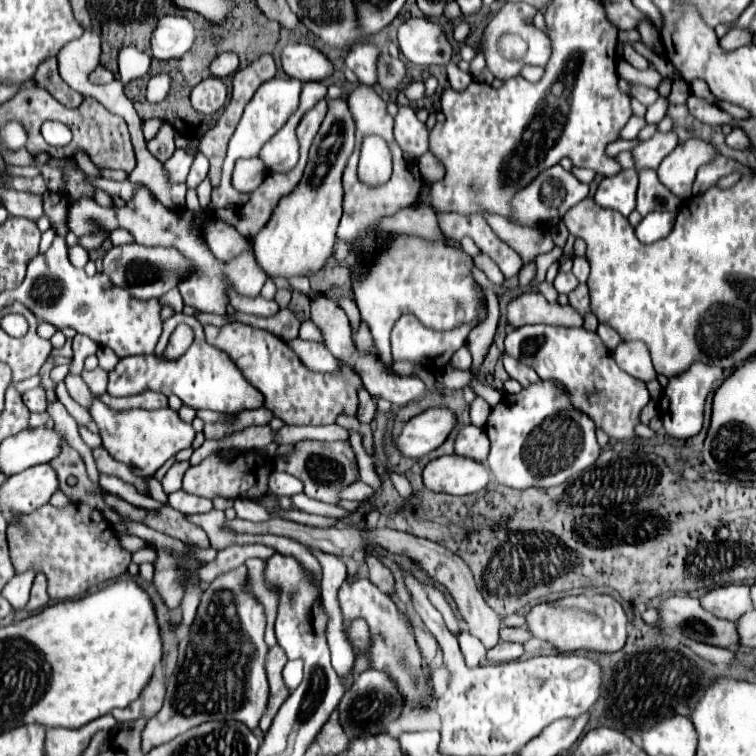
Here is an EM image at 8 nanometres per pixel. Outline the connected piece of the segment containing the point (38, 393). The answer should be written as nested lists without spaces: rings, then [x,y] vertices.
[[[34,388],[22,394],[24,404],[28,406],[28,410],[32,412],[44,412],[46,410],[46,392],[44,388]]]

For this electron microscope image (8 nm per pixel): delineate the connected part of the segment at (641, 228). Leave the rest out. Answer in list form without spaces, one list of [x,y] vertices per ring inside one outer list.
[[[652,212],[636,226],[636,236],[642,244],[658,242],[670,234],[674,220],[676,220],[676,214],[672,212]]]

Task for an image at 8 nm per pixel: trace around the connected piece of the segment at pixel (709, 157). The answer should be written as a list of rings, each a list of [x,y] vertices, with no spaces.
[[[690,138],[678,144],[672,154],[662,160],[658,168],[658,178],[676,196],[690,196],[698,168],[710,164],[716,154],[718,152],[710,142],[702,138]]]

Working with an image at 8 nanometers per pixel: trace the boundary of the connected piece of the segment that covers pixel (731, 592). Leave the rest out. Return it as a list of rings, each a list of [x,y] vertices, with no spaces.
[[[728,584],[720,588],[712,588],[700,598],[702,608],[720,616],[722,620],[738,620],[746,610],[752,608],[750,588],[744,584]]]

